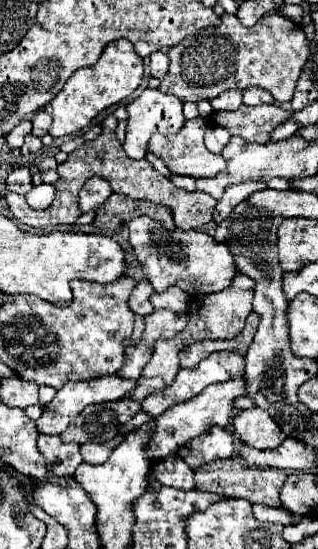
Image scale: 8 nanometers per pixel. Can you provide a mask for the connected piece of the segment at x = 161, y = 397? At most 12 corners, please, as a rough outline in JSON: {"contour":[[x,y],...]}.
{"contour":[[206,356],[180,368],[176,380],[152,392],[142,410],[162,414],[210,384],[244,374],[244,356]]}

